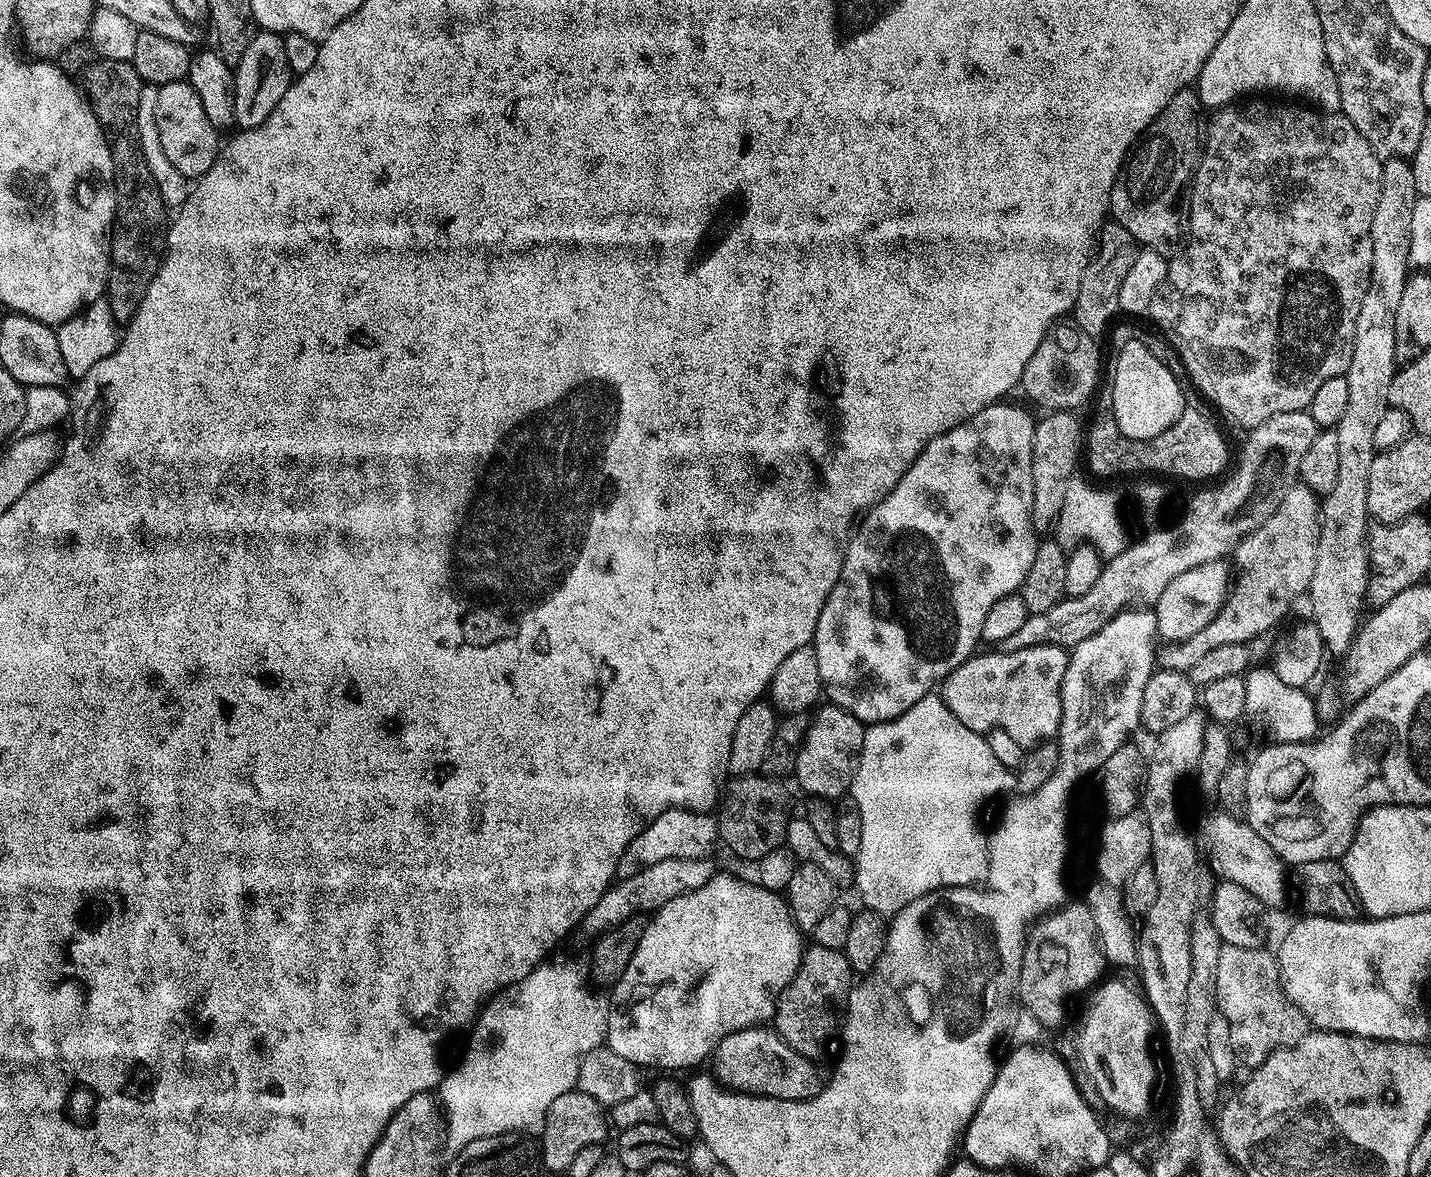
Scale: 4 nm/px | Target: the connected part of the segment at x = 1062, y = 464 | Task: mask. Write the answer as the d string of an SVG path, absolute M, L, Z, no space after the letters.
M1052 410L1044 417L1036 420L1034 430L1034 454L1032 469L1034 470L1034 502L1032 503L1032 525L1038 534L1055 525L1060 516L1062 502L1066 502L1066 486L1077 475L1076 463L1081 463L1082 453L1086 448L1086 428L1075 411Z

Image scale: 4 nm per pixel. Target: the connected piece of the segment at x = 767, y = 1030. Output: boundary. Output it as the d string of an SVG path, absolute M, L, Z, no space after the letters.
M757 1026L743 1028L718 1042L716 1051L710 1057L711 1071L726 1088L747 1092L749 1096L773 1096L779 1100L813 1100L826 1087L825 1073L820 1073L817 1061L798 1054L771 1027Z

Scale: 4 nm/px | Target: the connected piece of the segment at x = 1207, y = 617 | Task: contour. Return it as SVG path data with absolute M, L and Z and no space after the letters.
M1224 560L1206 562L1202 566L1194 566L1194 570L1186 570L1186 574L1178 574L1162 590L1162 594L1154 601L1156 613L1156 634L1161 641L1179 642L1194 638L1202 626L1206 626L1218 614L1224 604L1224 597L1230 587L1230 568Z

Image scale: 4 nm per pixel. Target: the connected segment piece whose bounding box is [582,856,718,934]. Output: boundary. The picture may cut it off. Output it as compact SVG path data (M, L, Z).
M708 856L665 858L663 862L654 862L654 866L646 866L638 870L638 874L625 880L617 879L609 886L602 898L598 898L598 902L594 902L594 906L584 916L583 927L588 927L592 934L603 934L626 918L651 914L657 908L666 906L670 898L678 898L682 894L698 890L698 886L706 886L706 882L710 882L710 878L717 875L717 872L715 862Z

